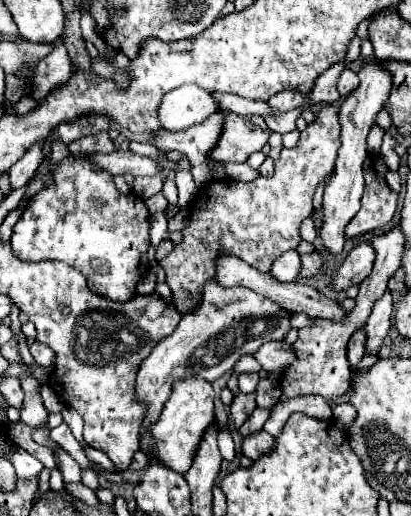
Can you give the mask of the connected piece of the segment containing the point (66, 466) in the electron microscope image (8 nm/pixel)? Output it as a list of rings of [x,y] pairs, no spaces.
[[[53,449],[53,455],[59,463],[59,471],[63,473],[63,479],[67,483],[79,483],[81,481],[81,467],[63,449]]]

